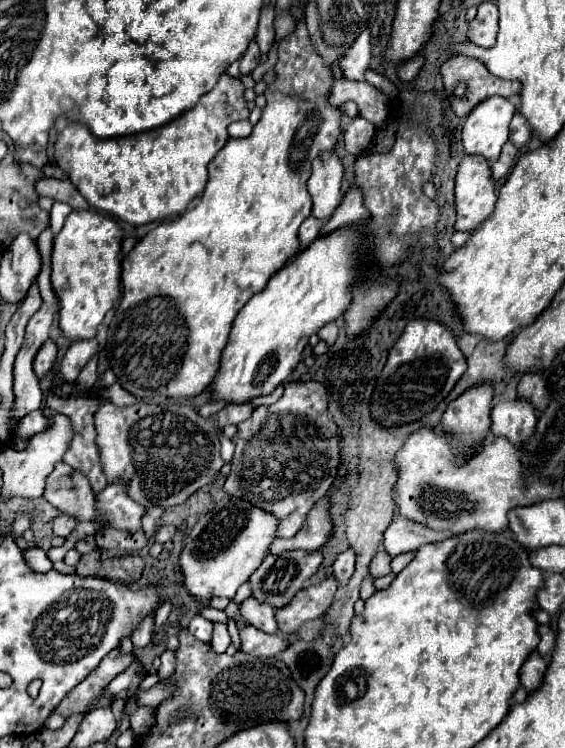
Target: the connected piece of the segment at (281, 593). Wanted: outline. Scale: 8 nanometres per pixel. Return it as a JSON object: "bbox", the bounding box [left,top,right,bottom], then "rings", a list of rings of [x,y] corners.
{"bbox":[249,551,323,609],"rings":[[[285,551],[281,555],[269,555],[261,567],[249,577],[249,585],[251,585],[251,595],[259,601],[259,603],[269,603],[275,609],[285,607],[295,593],[301,589],[301,585],[319,569],[323,557],[319,551]]]}

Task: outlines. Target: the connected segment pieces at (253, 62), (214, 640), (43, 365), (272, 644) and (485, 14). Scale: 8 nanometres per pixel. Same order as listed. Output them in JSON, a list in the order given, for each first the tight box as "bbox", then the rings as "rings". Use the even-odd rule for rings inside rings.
[{"bbox":[241,41,259,75],"rings":[[[251,41],[251,43],[249,43],[249,49],[245,51],[245,55],[243,55],[243,59],[241,59],[241,73],[243,73],[243,75],[251,73],[251,71],[257,67],[257,63],[259,63],[259,47],[257,47],[255,41]]]},{"bbox":[211,623,231,653],"rings":[[[215,623],[213,627],[213,637],[211,637],[211,651],[213,653],[223,653],[227,649],[227,645],[231,643],[229,633],[227,633],[227,625],[225,623]]]},{"bbox":[33,339,57,379],"rings":[[[49,339],[49,341],[39,349],[39,353],[35,355],[35,361],[33,361],[33,369],[35,369],[35,375],[37,375],[39,379],[45,377],[45,375],[51,371],[53,363],[55,363],[55,357],[57,357],[57,345]]]},{"bbox":[239,625,287,657],"rings":[[[251,625],[243,627],[239,631],[241,637],[241,653],[253,655],[253,657],[273,657],[277,655],[281,649],[287,647],[287,639],[281,635],[267,635]]]},{"bbox":[467,1,497,47],"rings":[[[483,1],[479,5],[477,17],[469,23],[467,37],[479,47],[493,47],[497,39],[497,5],[493,1]]]}]

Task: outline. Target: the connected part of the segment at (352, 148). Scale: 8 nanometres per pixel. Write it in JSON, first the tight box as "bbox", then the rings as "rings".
{"bbox":[345,117,373,155],"rings":[[[361,117],[353,119],[345,127],[345,149],[351,155],[361,155],[363,151],[367,151],[371,139],[373,139],[373,125]]]}

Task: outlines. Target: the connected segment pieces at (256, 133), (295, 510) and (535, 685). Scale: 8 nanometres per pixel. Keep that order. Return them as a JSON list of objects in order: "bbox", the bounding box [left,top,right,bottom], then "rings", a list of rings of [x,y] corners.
[{"bbox":[105,19,343,399],"rings":[[[295,19],[295,29],[293,33],[289,33],[287,37],[283,37],[277,45],[277,63],[275,63],[275,83],[271,83],[265,91],[265,99],[267,105],[263,109],[263,115],[259,119],[259,123],[253,127],[251,135],[245,139],[231,139],[227,141],[227,145],[217,153],[217,157],[209,163],[209,181],[205,191],[201,193],[201,201],[195,201],[195,205],[191,209],[187,209],[183,215],[179,215],[173,221],[165,221],[161,225],[157,225],[155,229],[151,229],[125,257],[123,257],[123,297],[119,307],[115,309],[115,315],[109,323],[107,329],[107,345],[105,345],[105,353],[109,359],[111,369],[117,375],[117,381],[131,391],[135,397],[139,399],[147,399],[147,397],[155,397],[159,393],[163,393],[165,397],[177,399],[177,397],[191,397],[191,395],[199,395],[203,393],[211,381],[215,379],[219,365],[221,365],[221,353],[227,345],[229,339],[229,331],[231,331],[231,323],[237,317],[239,309],[255,295],[259,293],[269,277],[279,271],[287,259],[291,259],[297,249],[299,249],[299,237],[297,237],[297,229],[299,225],[311,215],[311,195],[307,191],[307,179],[311,175],[311,163],[313,159],[317,159],[321,153],[325,151],[335,151],[337,147],[337,139],[341,135],[341,117],[343,111],[341,107],[329,103],[329,91],[333,87],[333,73],[331,73],[331,65],[325,65],[323,57],[315,51],[313,41],[309,37],[305,19]]]},{"bbox":[223,383,339,537],"rings":[[[285,383],[283,397],[277,403],[257,407],[237,429],[233,469],[223,489],[277,515],[281,521],[277,535],[293,537],[303,527],[311,507],[329,491],[339,465],[337,425],[327,411],[323,383]]]},{"bbox":[519,651,547,693],"rings":[[[533,651],[519,671],[521,685],[525,687],[527,693],[533,693],[541,687],[545,679],[545,671],[547,671],[547,663],[541,659],[541,655],[537,655],[537,651]]]}]

